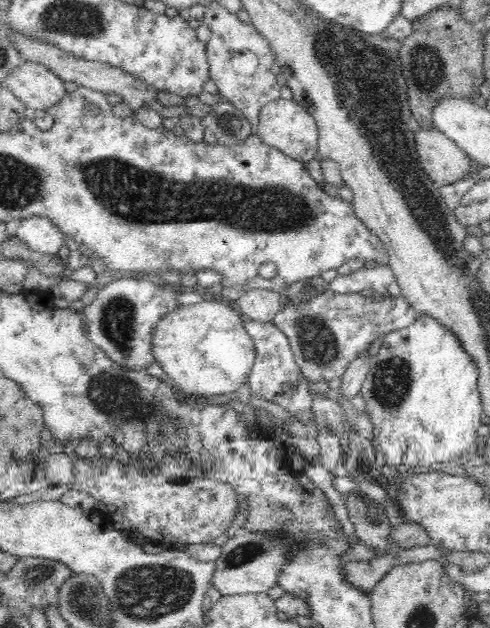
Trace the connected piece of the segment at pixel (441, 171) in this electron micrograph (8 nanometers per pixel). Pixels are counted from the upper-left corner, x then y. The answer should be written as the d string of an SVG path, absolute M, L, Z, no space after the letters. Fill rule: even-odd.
M419 127L416 129L415 141L423 172L437 188L456 183L469 170L469 155L435 128Z

